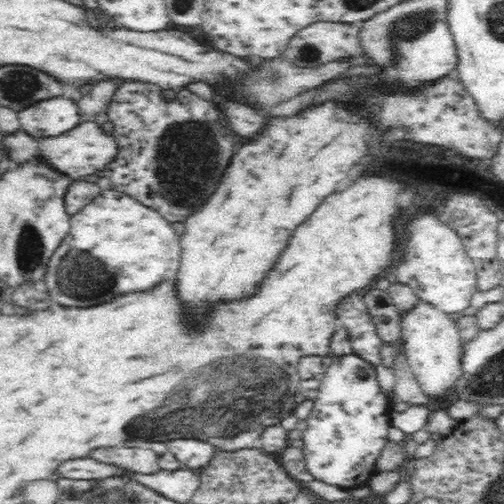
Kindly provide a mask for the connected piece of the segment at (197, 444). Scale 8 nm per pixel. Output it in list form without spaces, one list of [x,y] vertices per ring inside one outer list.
[[[174,439],[172,442],[168,442],[167,445],[170,452],[182,464],[182,467],[193,472],[208,466],[218,451],[218,448],[196,439]]]

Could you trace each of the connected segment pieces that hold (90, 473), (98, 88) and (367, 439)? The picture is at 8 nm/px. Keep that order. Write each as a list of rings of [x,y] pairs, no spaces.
[[[80,458],[80,460],[68,460],[60,464],[58,474],[68,480],[89,480],[94,481],[108,476],[114,476],[124,471],[123,468],[112,466],[106,463],[99,463],[90,458]]]
[[[110,76],[98,80],[91,85],[91,91],[83,94],[77,102],[80,112],[84,114],[86,119],[91,119],[97,113],[107,110],[111,100],[117,95],[116,91],[128,81],[130,79],[119,76]]]
[[[354,352],[340,356],[333,355],[333,361],[325,368],[320,381],[320,392],[318,392],[320,396],[315,400],[316,406],[307,420],[309,427],[303,434],[305,444],[303,454],[307,470],[316,480],[322,480],[328,485],[348,490],[364,486],[370,482],[374,470],[377,470],[374,462],[377,462],[378,454],[384,450],[389,441],[386,436],[391,426],[391,397],[381,387],[377,367]]]

